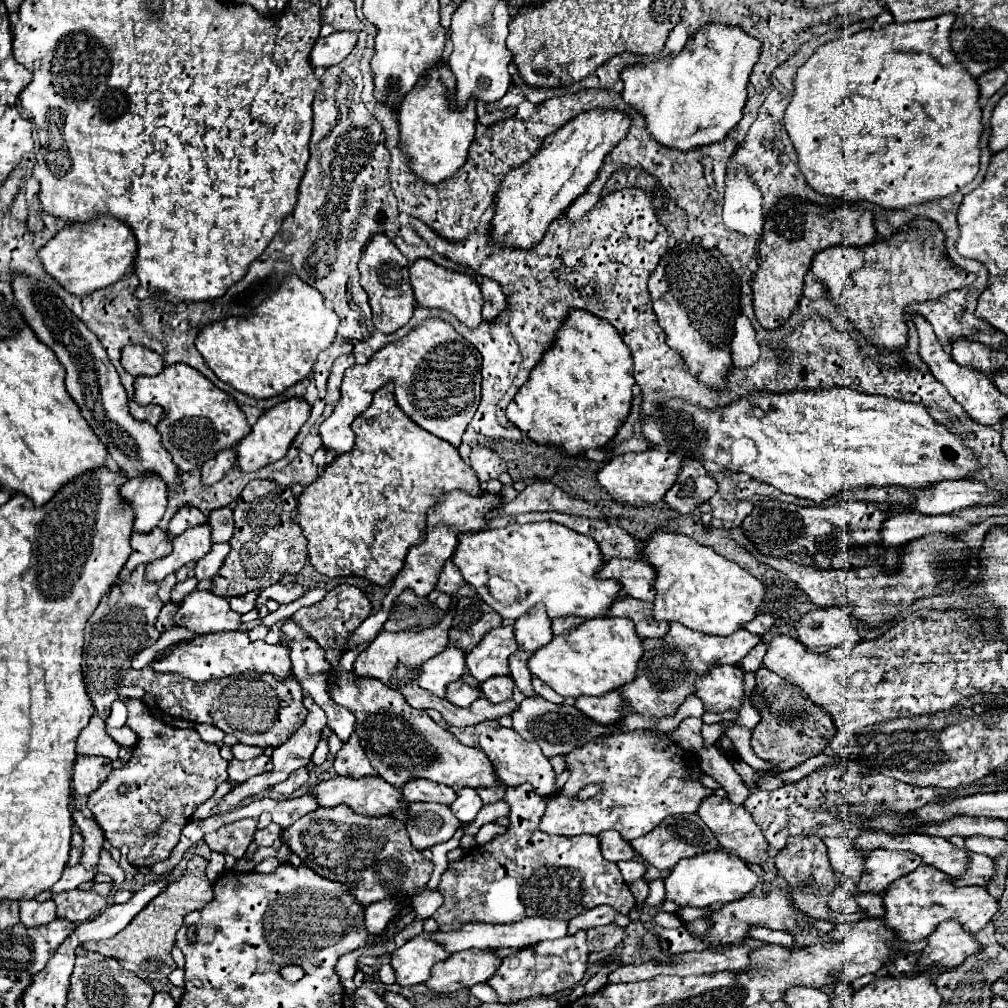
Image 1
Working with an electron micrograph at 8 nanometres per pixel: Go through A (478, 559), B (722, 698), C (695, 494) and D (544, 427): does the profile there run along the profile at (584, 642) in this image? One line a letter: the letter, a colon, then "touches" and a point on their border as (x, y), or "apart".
A: touches (596, 617)
B: apart
C: apart
D: apart

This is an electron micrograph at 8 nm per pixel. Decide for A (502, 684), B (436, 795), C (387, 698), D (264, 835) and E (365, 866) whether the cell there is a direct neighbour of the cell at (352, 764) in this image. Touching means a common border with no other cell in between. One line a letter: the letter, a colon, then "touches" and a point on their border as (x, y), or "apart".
A: apart
B: apart
C: touches (365, 753)
D: apart
E: apart

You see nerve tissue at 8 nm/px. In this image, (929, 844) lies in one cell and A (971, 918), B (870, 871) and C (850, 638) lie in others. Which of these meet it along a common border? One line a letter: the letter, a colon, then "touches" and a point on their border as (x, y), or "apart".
A: touches (937, 869)
B: touches (898, 850)
C: apart

